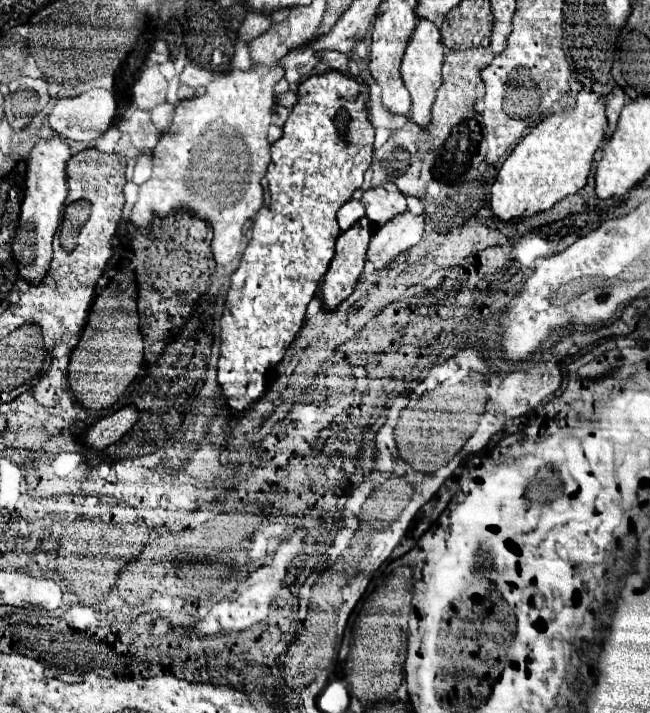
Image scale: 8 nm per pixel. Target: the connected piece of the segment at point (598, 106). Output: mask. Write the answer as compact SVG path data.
M584 91L576 95L574 109L550 115L536 125L514 147L496 175L490 199L494 217L504 223L514 221L514 217L530 217L580 191L586 185L594 151L604 141L606 125L608 121L604 115L604 105L594 93Z

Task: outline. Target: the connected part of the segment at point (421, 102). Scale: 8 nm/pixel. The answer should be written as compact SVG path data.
M420 19L414 29L414 35L408 43L408 49L404 53L404 61L402 61L402 79L404 79L406 89L412 95L410 119L420 127L426 127L430 123L430 109L436 99L436 91L442 83L442 75L440 75L442 63L444 63L444 45L440 43L440 31L434 23Z

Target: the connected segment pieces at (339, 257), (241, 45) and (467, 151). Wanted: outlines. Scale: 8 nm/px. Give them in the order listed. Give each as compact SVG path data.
M366 217L338 237L336 255L324 275L324 285L320 289L322 307L326 311L334 311L342 301L352 295L364 269L370 237L372 225Z
M244 41L236 43L236 55L230 61L228 71L236 71L236 69L248 69L250 67L250 53L248 53L248 45Z
M468 119L464 125L458 125L438 151L432 181L460 185L472 167L472 159L478 155L480 141L482 129L476 119Z

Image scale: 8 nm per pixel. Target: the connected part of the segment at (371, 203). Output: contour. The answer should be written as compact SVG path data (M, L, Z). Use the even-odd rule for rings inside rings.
M392 183L364 191L362 205L366 207L366 217L376 225L384 225L408 209L406 197L398 191L398 187L392 187Z

